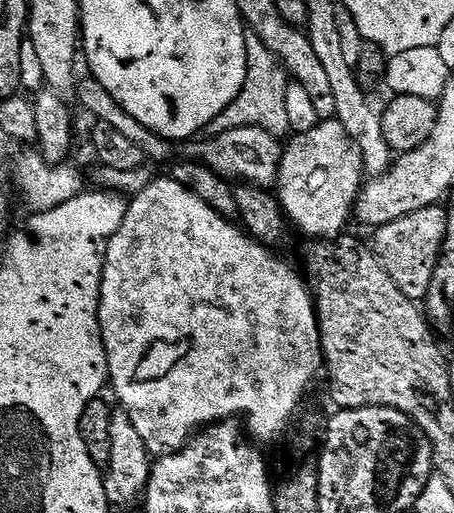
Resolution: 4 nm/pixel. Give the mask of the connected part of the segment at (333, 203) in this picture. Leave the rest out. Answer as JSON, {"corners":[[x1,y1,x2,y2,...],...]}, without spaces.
{"corners":[[321,120,310,131,294,133,284,143,275,194,292,225,294,222,310,234,310,239,332,240,344,231,345,221,354,213,364,174,361,153,347,136,347,128,336,120]]}

